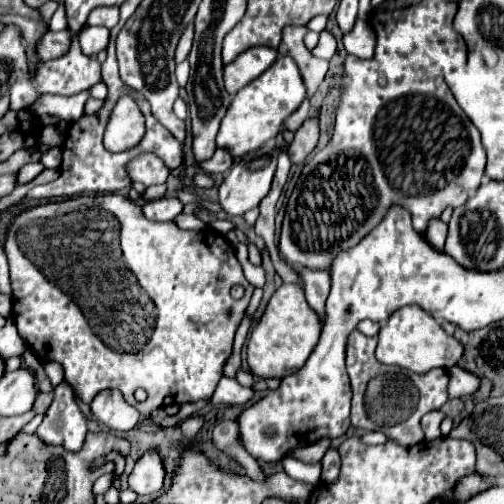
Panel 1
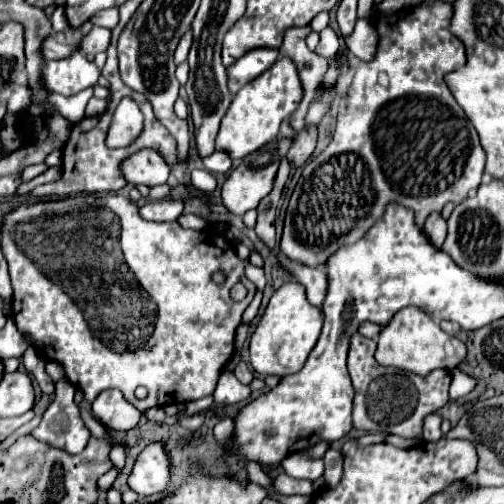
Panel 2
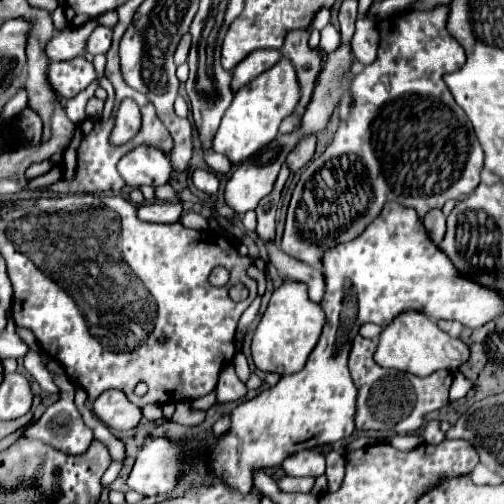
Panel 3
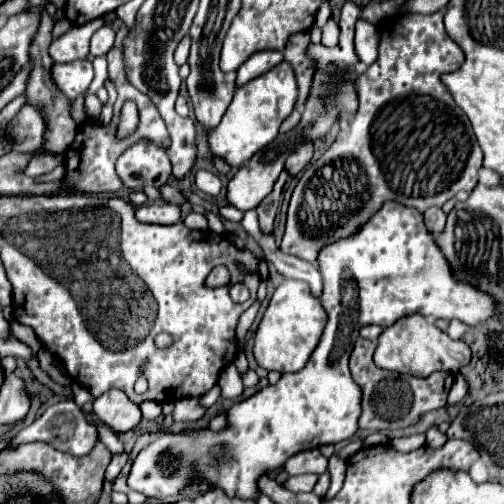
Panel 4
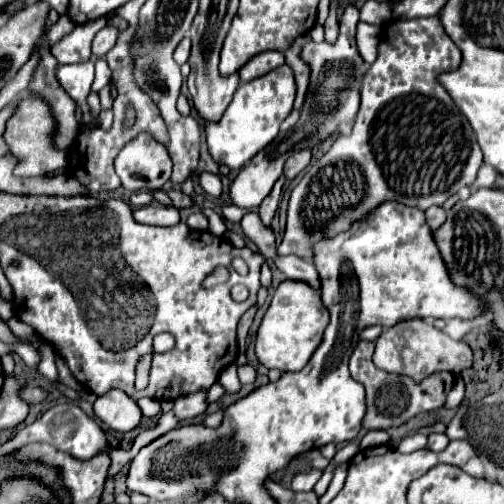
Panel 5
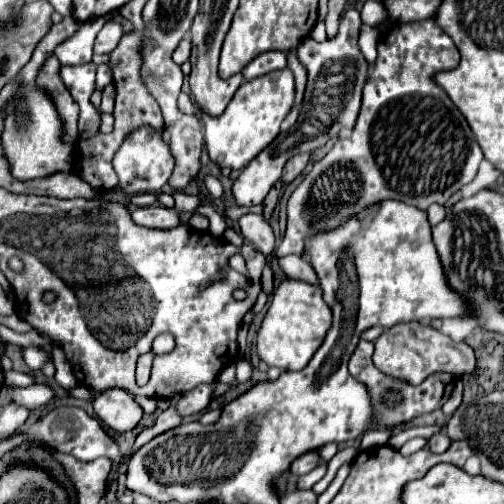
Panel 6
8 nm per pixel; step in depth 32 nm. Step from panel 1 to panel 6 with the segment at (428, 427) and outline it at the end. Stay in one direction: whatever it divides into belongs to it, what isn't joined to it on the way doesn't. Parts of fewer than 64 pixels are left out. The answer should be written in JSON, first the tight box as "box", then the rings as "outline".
{"box":[428,432,450,454],"outline":[[[444,432],[434,434],[434,436],[430,436],[430,438],[428,438],[428,448],[430,448],[432,452],[436,452],[436,454],[444,452],[448,446],[450,446],[450,440],[448,440],[448,436],[446,436]]]}

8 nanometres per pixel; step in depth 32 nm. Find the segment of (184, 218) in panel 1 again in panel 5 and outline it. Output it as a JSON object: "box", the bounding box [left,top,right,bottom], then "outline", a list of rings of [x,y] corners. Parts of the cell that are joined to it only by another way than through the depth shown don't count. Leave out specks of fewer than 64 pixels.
{"box":[186,212,208,230],"outline":[[[200,212],[190,214],[188,220],[186,220],[186,224],[188,224],[192,230],[208,230],[208,220],[206,220],[206,216],[200,214]]]}

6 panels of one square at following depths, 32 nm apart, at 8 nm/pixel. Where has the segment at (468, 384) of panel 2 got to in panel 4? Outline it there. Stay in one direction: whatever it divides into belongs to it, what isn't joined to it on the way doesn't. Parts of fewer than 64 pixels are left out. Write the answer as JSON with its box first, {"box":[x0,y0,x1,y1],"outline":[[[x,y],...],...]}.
{"box":[448,376,468,406],"outline":[[[456,376],[454,384],[452,384],[452,390],[450,390],[450,396],[448,396],[448,404],[452,406],[452,404],[460,402],[466,394],[468,394],[468,382],[462,376]]]}

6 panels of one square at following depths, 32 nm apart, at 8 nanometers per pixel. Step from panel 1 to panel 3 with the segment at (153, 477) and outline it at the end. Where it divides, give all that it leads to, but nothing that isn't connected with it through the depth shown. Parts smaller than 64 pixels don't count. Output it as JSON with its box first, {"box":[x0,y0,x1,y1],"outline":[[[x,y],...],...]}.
{"box":[128,438,184,496],"outline":[[[168,438],[148,442],[136,458],[136,464],[128,476],[128,486],[142,496],[170,494],[180,474],[180,450],[184,448]]]}

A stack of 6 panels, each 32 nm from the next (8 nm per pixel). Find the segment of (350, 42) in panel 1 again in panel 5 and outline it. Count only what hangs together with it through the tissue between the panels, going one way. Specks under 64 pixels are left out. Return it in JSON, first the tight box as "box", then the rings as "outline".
{"box":[356,22,380,64],"outline":[[[360,22],[358,32],[356,32],[356,46],[366,64],[372,64],[376,60],[378,42],[380,42],[380,26]]]}

